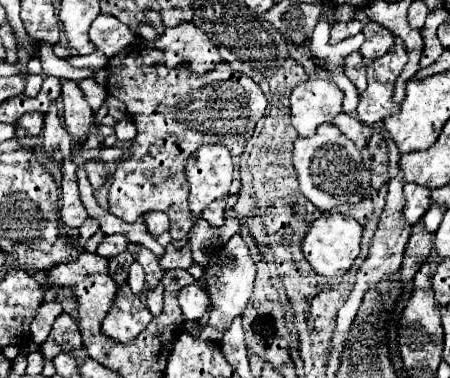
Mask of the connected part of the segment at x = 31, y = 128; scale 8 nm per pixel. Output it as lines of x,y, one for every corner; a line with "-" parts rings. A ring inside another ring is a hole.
41,112
25,114
17,120
17,126
23,128
27,132
27,136
37,136
41,132
41,126
43,126
43,114

